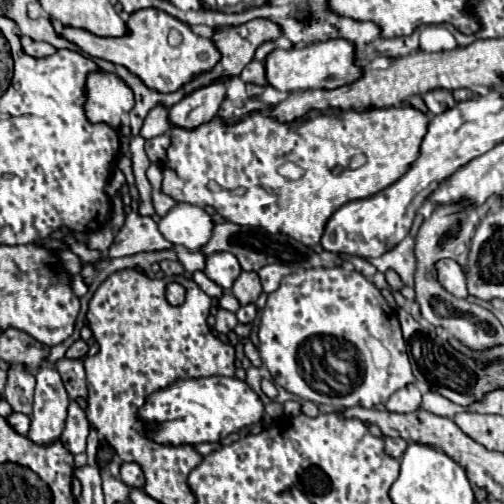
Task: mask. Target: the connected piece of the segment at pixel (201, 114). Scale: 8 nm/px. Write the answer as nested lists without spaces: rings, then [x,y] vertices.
[[[211,84],[183,98],[179,104],[175,104],[175,108],[169,110],[169,124],[193,130],[211,122],[217,116],[221,102],[225,100],[225,90],[227,84]]]

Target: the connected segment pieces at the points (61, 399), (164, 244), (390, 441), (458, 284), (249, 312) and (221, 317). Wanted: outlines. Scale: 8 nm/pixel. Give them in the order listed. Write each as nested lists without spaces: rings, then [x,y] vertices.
[[[49,360],[41,364],[35,378],[37,386],[33,399],[33,416],[27,438],[39,446],[49,446],[59,440],[65,428],[69,396],[59,372],[49,364]]]
[[[122,156],[117,167],[125,174],[132,202],[130,204],[131,212],[125,218],[125,226],[115,234],[113,246],[107,250],[109,258],[133,256],[133,254],[139,254],[139,252],[171,250],[173,248],[171,242],[161,236],[157,224],[149,216],[139,214],[139,194],[135,185],[130,156]]]
[[[384,437],[385,454],[391,456],[391,458],[395,458],[395,460],[399,460],[403,456],[403,452],[407,450],[407,446],[409,444],[403,438]]]
[[[441,260],[439,262],[439,282],[447,292],[451,292],[457,298],[467,298],[467,286],[465,286],[465,272],[455,260]]]
[[[247,304],[247,306],[241,306],[239,310],[237,310],[237,320],[241,322],[241,324],[251,324],[255,318],[257,318],[257,310],[255,310],[255,304]]]
[[[219,310],[217,312],[217,316],[215,316],[215,330],[219,332],[219,334],[229,334],[229,332],[233,332],[233,328],[237,326],[237,320],[235,320],[235,316],[231,314],[231,312],[227,312],[227,310]]]

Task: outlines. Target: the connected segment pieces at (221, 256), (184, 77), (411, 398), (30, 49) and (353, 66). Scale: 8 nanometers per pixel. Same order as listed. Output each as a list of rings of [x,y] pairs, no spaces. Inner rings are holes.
[[[217,252],[215,256],[207,256],[207,266],[205,266],[205,274],[219,284],[223,290],[231,290],[233,282],[239,278],[241,274],[241,266],[237,262],[235,256],[231,256],[229,252]]]
[[[145,8],[143,12],[135,12],[129,16],[127,28],[129,28],[129,34],[123,38],[101,38],[87,30],[65,28],[65,38],[71,40],[73,44],[77,44],[81,48],[81,52],[85,52],[93,58],[101,58],[101,60],[109,60],[113,64],[125,66],[149,90],[161,92],[161,94],[177,92],[181,86],[185,86],[199,74],[211,72],[213,66],[221,60],[221,52],[217,50],[213,40],[195,34],[185,22],[177,20],[175,16],[171,16],[167,12],[161,12],[155,8]],[[177,33],[180,36],[178,41],[174,37]],[[169,36],[176,39],[173,39],[173,44],[170,43]]]
[[[409,384],[407,388],[401,388],[399,392],[395,392],[385,408],[389,412],[397,412],[397,414],[407,414],[407,412],[415,412],[417,408],[421,408],[421,392],[417,390],[415,384]]]
[[[21,36],[21,46],[33,58],[47,58],[47,56],[51,56],[51,54],[57,52],[57,48],[53,48],[51,44],[47,44],[47,42],[35,42],[35,40],[27,38],[27,36]]]
[[[327,40],[305,48],[273,50],[265,60],[265,68],[267,82],[285,94],[299,90],[335,90],[349,86],[363,76],[363,68],[355,60],[355,44],[347,40]]]

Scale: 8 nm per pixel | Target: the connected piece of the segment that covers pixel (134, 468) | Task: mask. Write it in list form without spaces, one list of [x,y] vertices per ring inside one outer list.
[[[123,462],[121,464],[121,482],[129,488],[143,488],[145,484],[145,478],[143,478],[143,472],[139,468],[139,464],[127,464]]]

